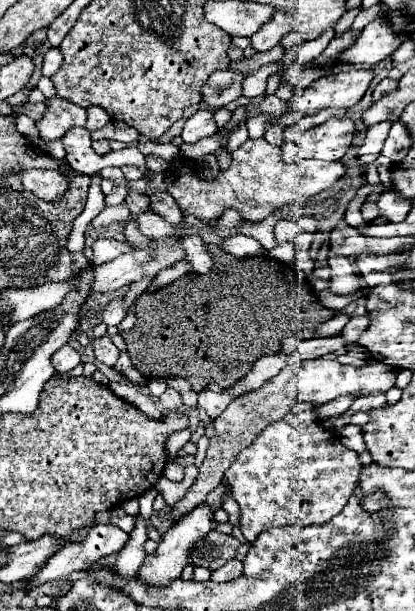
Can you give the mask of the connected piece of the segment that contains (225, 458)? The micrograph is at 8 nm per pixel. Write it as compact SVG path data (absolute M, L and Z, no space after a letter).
M290 367L282 369L274 379L270 379L270 383L266 383L266 387L240 395L238 399L234 399L230 403L230 407L226 407L226 411L214 419L214 437L210 437L208 449L206 449L206 457L204 463L200 467L200 475L196 479L196 483L190 487L190 491L186 493L186 497L176 503L176 507L170 509L170 519L176 521L176 517L184 515L186 511L192 511L194 507L198 507L206 495L218 487L218 483L224 479L224 471L230 467L230 463L234 463L234 459L238 457L238 453L242 449L246 449L260 431L264 431L270 423L276 423L280 419L284 419L284 415L290 411L290 407L298 401L296 397L296 381L294 381L294 371Z

